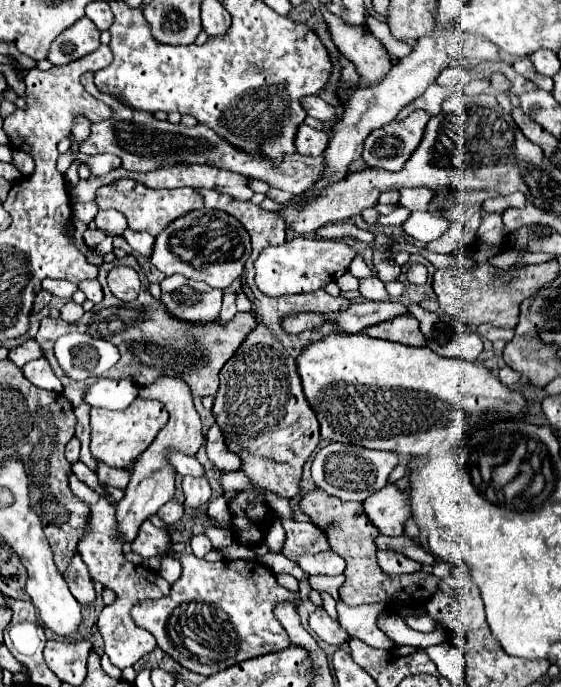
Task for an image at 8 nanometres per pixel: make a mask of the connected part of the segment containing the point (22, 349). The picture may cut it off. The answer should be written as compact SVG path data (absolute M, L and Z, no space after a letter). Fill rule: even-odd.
M34 339L22 341L18 347L10 349L10 355L8 355L8 359L14 361L14 365L18 365L18 367L24 367L28 361L34 361L40 357L42 357L42 351Z

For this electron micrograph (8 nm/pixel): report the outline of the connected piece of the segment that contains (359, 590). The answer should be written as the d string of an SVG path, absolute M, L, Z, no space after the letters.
M316 489L312 493L306 493L302 497L302 507L310 515L314 523L320 523L328 531L328 539L332 539L332 549L346 559L346 583L340 587L340 599L348 605L364 605L364 603L378 603L384 599L396 601L396 605L406 605L406 607L422 607L436 591L436 577L434 575L424 575L412 573L412 575L398 575L398 577L388 577L382 573L382 569L376 563L376 545L374 537L378 535L376 527L368 523L368 517L364 515L362 503L346 503L338 497L324 495L324 491Z

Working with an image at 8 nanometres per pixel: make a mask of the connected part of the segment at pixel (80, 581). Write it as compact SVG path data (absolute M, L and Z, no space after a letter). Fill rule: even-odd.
M76 553L68 565L68 569L64 571L64 579L72 591L72 595L76 597L76 601L90 609L94 599L96 599L96 591L94 591L94 581L88 573L86 563L80 559L80 553Z

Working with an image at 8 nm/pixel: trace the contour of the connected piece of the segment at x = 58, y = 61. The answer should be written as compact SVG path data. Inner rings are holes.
M82 17L52 41L48 59L54 65L66 65L88 55L90 51L96 51L98 47L100 47L98 27L88 17Z

